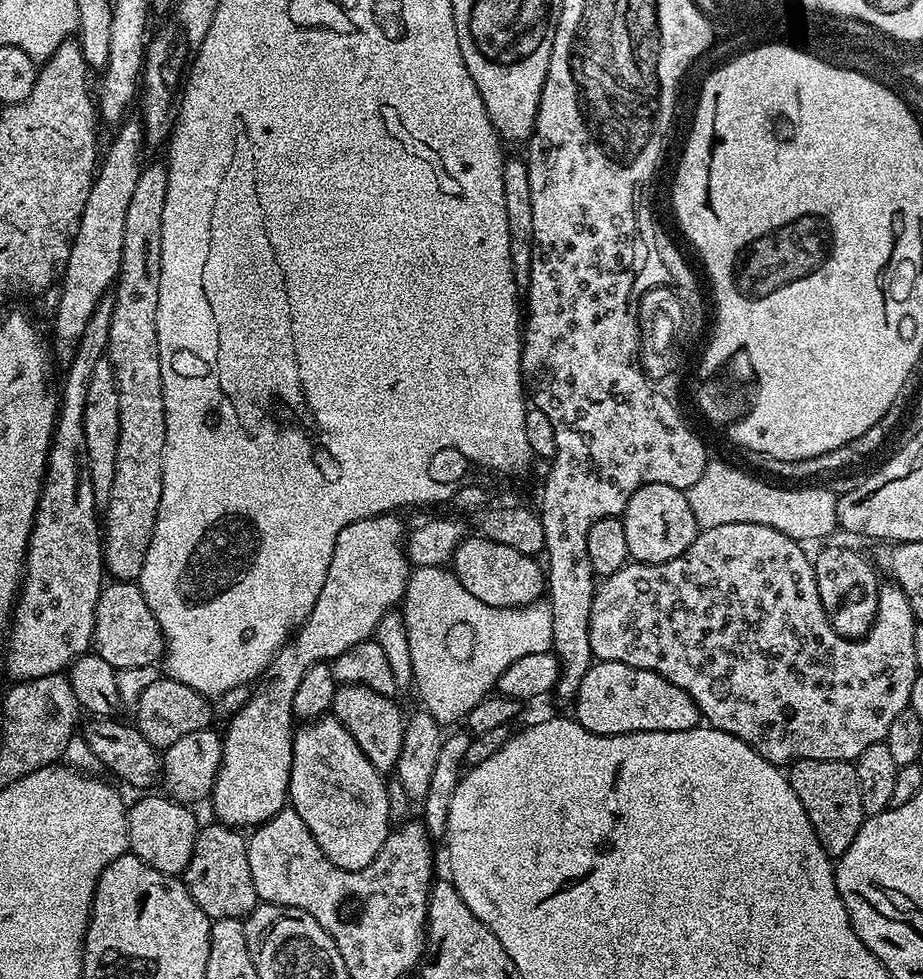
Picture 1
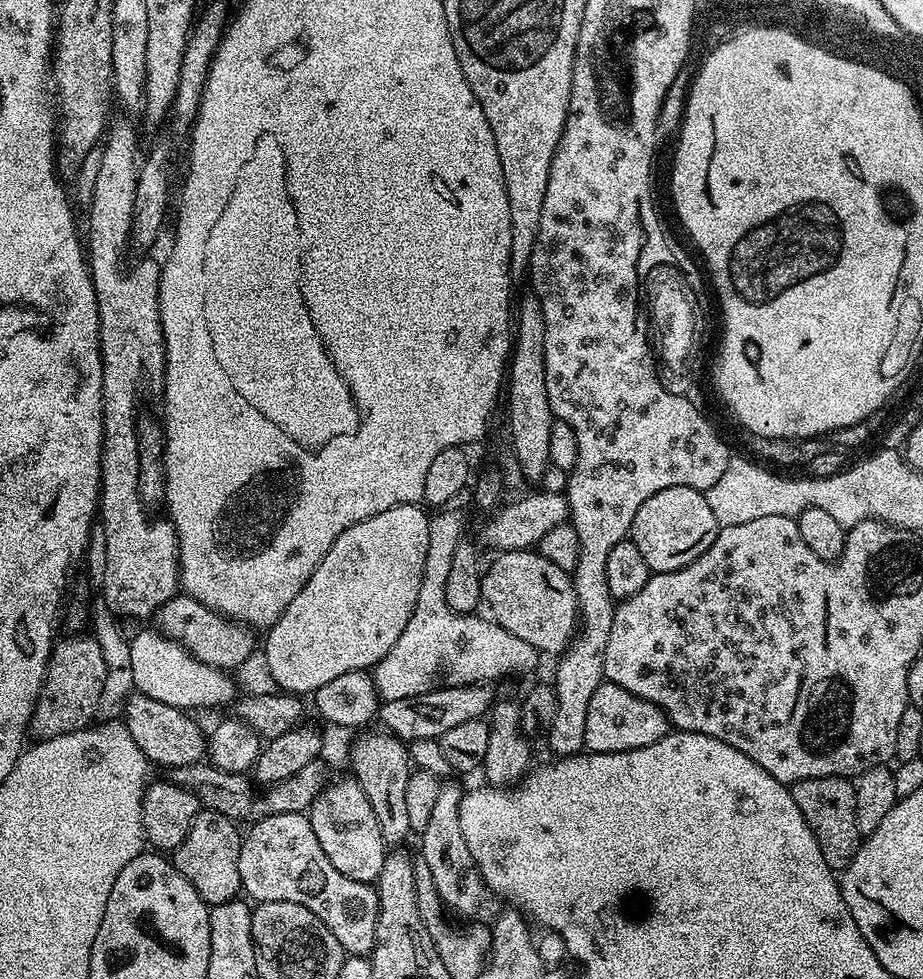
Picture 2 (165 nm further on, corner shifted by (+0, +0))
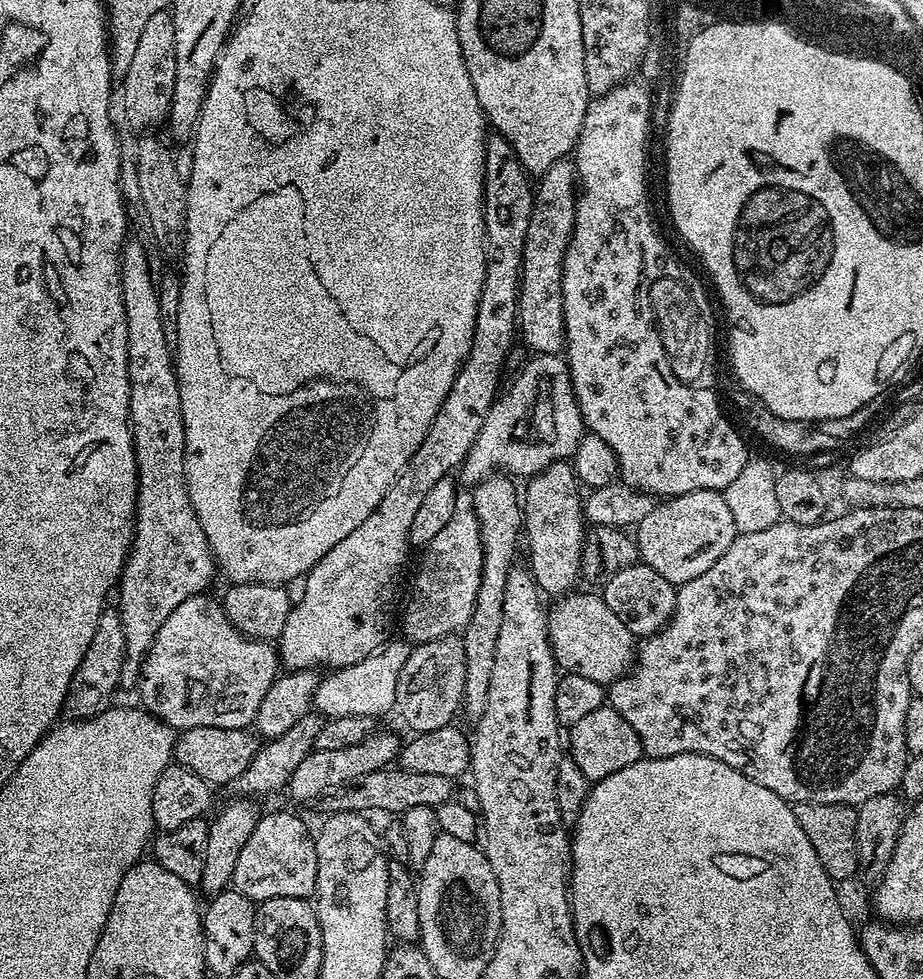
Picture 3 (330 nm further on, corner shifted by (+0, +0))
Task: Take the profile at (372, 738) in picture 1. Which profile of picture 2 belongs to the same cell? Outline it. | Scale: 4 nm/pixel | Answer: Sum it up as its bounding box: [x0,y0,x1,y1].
[352,730,413,846]

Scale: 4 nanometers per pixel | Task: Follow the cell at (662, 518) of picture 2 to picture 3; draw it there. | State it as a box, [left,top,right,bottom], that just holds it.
[634,490,736,586]

